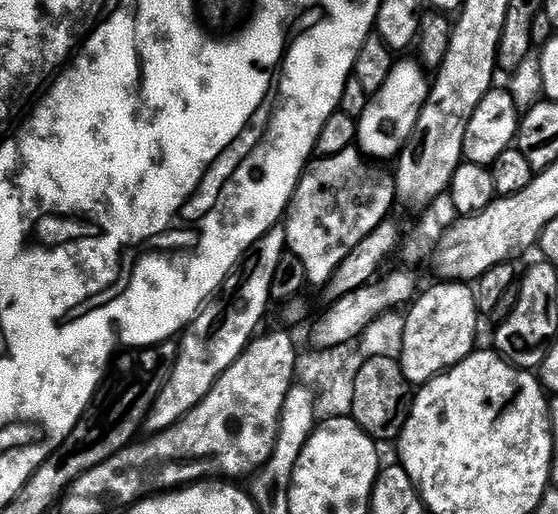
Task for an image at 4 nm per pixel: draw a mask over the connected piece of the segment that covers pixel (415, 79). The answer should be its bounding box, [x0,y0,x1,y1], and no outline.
[356,61,429,160]

